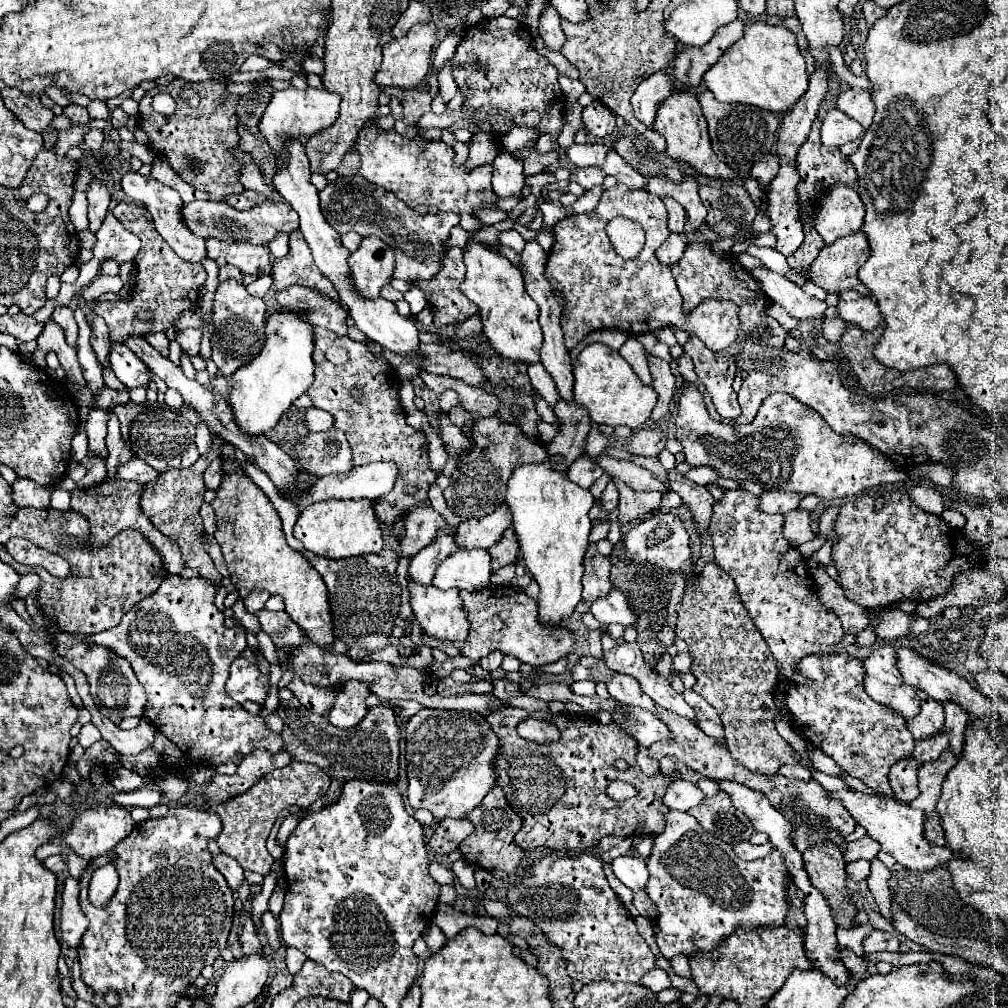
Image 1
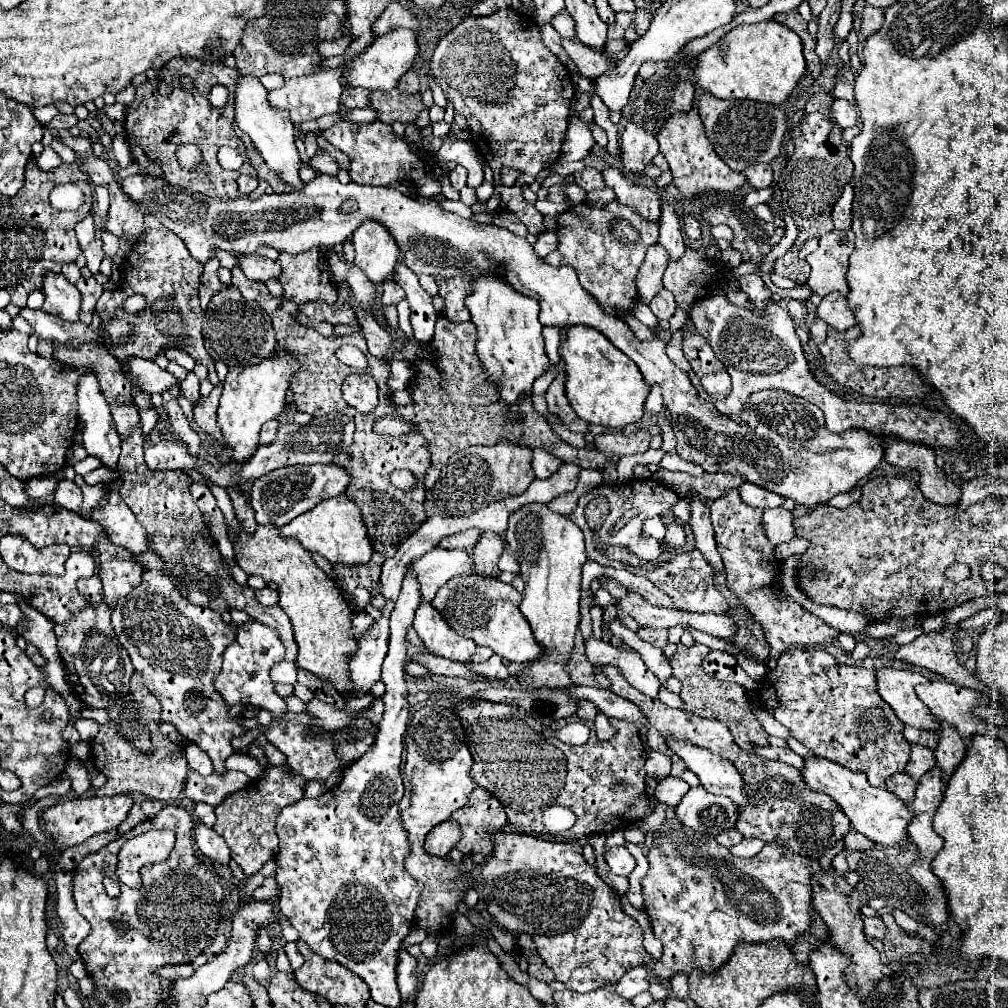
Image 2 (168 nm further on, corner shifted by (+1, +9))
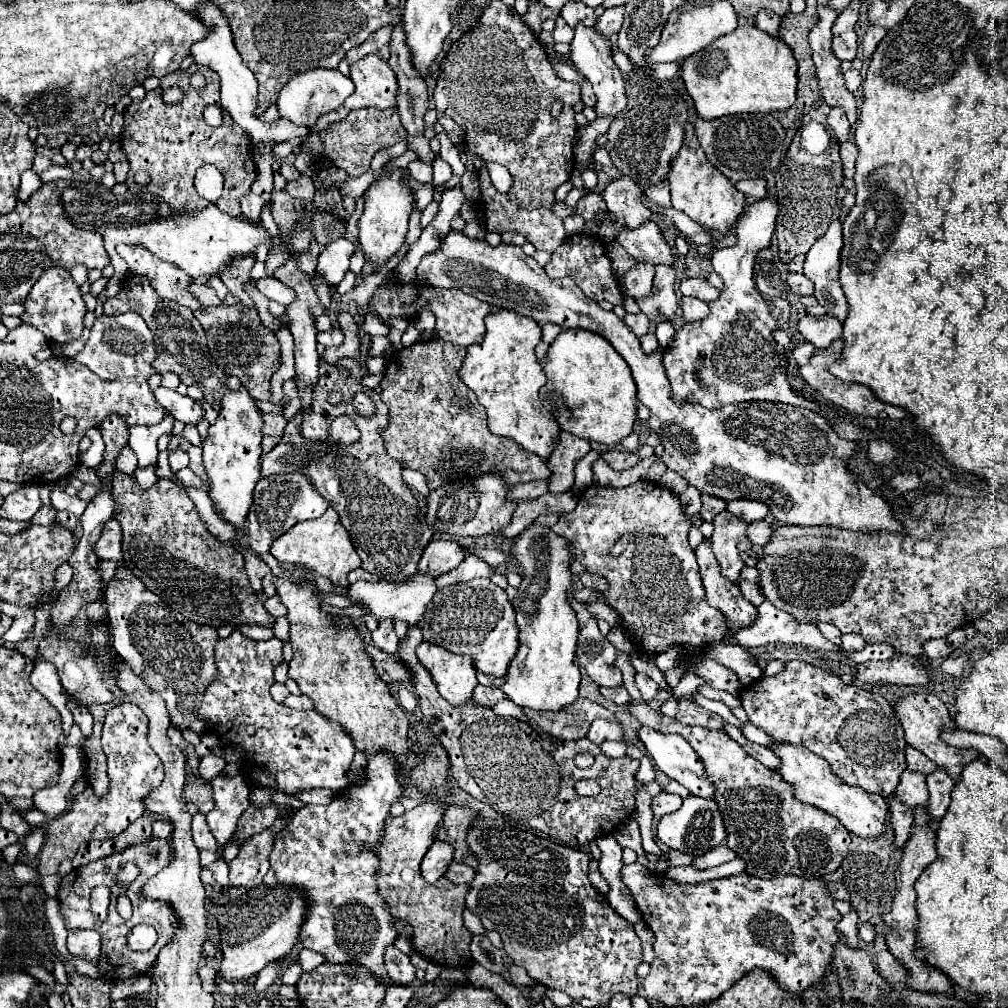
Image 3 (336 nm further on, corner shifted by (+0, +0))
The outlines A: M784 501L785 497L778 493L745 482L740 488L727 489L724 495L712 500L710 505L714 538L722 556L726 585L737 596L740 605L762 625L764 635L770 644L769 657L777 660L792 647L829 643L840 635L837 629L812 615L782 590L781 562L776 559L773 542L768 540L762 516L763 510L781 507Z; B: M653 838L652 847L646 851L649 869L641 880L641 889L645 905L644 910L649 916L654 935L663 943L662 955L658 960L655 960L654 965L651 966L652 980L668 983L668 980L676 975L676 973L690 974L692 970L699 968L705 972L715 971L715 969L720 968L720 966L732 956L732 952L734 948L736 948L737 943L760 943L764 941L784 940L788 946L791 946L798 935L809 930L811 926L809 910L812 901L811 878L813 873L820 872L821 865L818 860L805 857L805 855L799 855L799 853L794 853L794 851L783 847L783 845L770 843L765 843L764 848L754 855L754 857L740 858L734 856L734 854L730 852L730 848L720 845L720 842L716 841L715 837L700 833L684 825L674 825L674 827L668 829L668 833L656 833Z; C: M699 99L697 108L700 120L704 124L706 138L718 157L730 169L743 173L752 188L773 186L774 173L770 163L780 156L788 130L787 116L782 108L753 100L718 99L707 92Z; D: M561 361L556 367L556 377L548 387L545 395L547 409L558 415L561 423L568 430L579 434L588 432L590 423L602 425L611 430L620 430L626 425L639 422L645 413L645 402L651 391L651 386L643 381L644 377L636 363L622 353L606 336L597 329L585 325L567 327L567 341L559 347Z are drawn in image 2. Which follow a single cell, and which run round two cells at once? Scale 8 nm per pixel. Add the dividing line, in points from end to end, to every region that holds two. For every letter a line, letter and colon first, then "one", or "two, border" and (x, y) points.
A: two, border (739, 488), (739, 496), (745, 502), (762, 510)
B: one
C: two, border (769, 164), (762, 161), (755, 162), (740, 171)
D: two, border (561, 360), (565, 364), (564, 388), (568, 404), (578, 416), (589, 423)

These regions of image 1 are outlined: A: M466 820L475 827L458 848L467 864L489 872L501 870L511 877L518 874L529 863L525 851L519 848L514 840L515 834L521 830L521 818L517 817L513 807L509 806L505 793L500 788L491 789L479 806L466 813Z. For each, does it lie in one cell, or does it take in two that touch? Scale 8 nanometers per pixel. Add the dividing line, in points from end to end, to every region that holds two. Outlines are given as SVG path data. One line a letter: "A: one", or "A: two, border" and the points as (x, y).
A: one

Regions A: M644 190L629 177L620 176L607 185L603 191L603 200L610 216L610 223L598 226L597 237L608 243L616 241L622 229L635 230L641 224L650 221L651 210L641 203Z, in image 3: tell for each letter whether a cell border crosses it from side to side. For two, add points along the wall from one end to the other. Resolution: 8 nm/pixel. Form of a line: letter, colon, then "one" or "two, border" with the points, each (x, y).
A: one

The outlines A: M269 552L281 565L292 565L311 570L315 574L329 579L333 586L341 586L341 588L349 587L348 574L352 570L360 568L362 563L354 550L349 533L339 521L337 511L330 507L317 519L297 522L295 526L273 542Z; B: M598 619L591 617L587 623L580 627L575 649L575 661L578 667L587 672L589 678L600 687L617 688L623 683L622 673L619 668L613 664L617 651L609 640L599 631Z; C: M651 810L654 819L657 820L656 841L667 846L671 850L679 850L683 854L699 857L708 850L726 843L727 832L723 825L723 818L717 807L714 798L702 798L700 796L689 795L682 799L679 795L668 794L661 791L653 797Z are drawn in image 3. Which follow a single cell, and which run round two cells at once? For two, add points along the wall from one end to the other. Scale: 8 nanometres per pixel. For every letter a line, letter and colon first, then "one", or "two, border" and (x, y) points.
A: one
B: one
C: two, border (683, 799), (675, 811), (666, 813), (657, 820)

